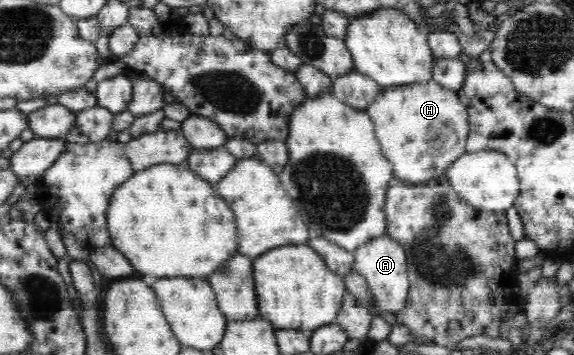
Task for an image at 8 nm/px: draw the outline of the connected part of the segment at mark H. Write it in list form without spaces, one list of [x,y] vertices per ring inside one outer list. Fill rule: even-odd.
[[[434,80],[382,88],[365,111],[372,120],[382,154],[393,167],[394,176],[406,184],[428,183],[429,180],[440,178],[459,156],[466,153],[470,131],[467,107],[455,91],[443,88]],[[438,131],[447,134],[455,132],[455,146],[445,152],[435,149],[431,142]]]

